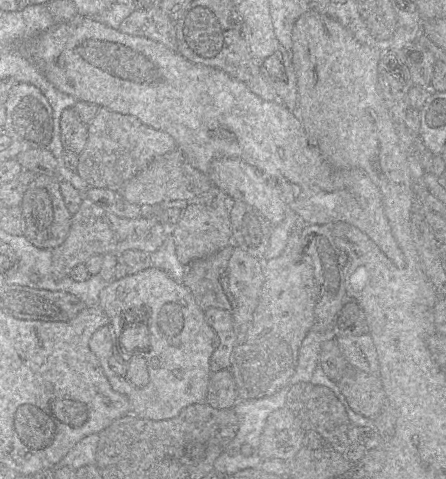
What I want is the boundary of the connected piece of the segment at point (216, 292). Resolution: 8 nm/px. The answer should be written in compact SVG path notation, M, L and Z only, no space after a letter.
M232 243L209 256L185 265L181 283L189 289L203 311L215 307L232 314L235 308L228 284L228 262L233 247Z

